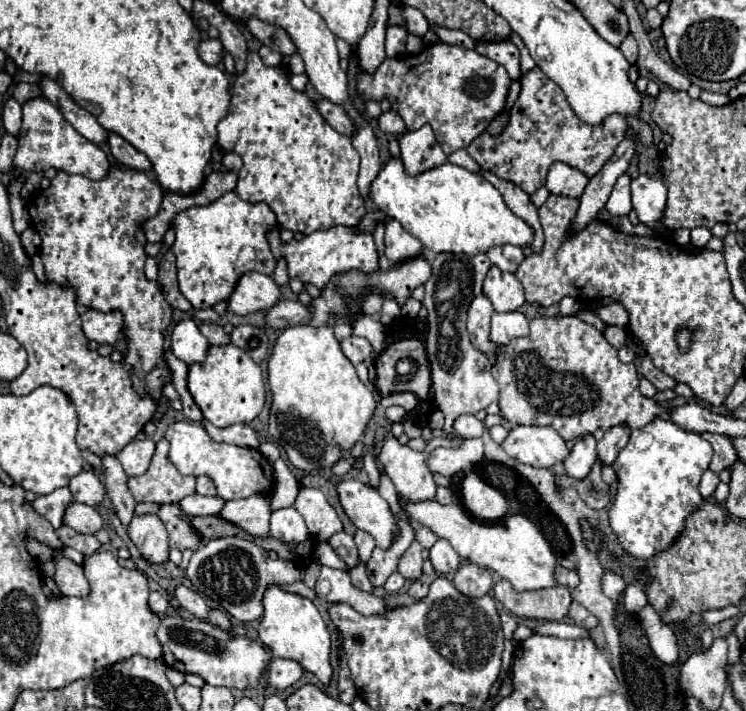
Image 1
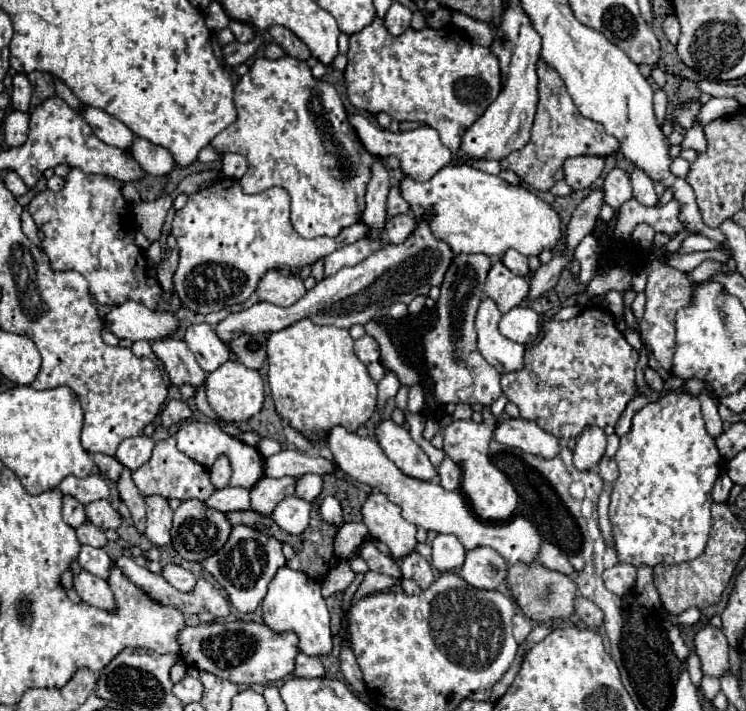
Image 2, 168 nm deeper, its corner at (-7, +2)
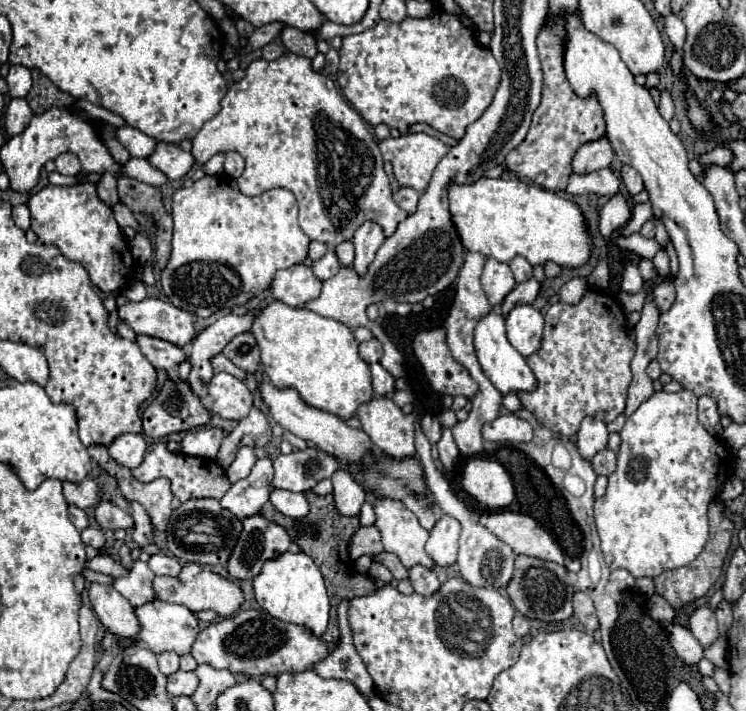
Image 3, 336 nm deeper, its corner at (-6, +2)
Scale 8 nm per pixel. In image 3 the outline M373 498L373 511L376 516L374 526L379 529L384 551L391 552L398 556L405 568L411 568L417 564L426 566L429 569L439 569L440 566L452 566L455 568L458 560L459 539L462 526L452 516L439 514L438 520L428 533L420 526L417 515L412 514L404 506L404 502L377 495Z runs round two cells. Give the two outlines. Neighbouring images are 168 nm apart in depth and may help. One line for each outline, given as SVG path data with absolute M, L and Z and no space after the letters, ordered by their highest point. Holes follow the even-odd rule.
M377 495L377 500L373 498L373 511L376 516L374 526L379 529L384 551L391 552L398 556L405 568L411 568L417 564L426 566L429 569L435 569L435 562L426 554L425 545L429 533L420 526L420 520L417 515L412 514L404 506L404 502Z
M439 514L425 545L426 554L435 562L435 568L439 569L440 566L455 568L461 532L462 526L456 518Z

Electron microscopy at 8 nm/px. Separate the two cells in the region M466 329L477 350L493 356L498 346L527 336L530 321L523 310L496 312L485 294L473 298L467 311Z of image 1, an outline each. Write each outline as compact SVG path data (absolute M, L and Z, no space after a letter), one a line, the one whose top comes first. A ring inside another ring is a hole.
M478 294L469 305L466 319L466 329L473 346L490 356L498 348L490 340L490 323L495 311L491 300L485 294Z
M523 310L504 313L495 311L490 323L490 340L498 347L527 336L529 330L530 321Z

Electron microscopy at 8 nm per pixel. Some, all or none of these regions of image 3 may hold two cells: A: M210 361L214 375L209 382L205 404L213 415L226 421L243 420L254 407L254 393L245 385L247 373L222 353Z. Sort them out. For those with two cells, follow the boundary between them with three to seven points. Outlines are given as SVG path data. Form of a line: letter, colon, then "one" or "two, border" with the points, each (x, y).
A: two, border (214, 373), (227, 371), (244, 381)

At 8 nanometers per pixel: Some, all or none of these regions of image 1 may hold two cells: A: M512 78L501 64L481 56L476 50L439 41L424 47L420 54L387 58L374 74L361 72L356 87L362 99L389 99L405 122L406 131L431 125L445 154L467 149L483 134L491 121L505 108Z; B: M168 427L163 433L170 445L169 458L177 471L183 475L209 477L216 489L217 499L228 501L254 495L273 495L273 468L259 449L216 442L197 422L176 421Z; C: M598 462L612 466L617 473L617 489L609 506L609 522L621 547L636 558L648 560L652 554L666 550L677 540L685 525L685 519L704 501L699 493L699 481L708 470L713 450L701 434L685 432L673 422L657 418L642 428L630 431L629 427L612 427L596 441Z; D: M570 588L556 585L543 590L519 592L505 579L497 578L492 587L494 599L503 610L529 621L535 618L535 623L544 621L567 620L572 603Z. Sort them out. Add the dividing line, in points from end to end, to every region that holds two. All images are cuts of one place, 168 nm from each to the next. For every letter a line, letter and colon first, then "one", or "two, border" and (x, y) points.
A: one
B: one
C: two, border (630, 431), (627, 443), (618, 452), (612, 465)
D: one

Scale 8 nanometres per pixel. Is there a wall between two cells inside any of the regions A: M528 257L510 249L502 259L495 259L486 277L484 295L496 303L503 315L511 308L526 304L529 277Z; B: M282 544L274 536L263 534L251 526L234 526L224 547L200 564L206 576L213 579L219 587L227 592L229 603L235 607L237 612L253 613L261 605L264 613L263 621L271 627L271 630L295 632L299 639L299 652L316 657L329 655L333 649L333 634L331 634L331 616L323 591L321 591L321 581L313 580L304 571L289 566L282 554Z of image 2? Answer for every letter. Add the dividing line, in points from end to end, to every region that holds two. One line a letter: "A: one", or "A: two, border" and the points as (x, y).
A: two, border (501, 259), (513, 273), (527, 278)
B: two, border (287, 564), (282, 565), (267, 583), (266, 593), (261, 600), (261, 604)

